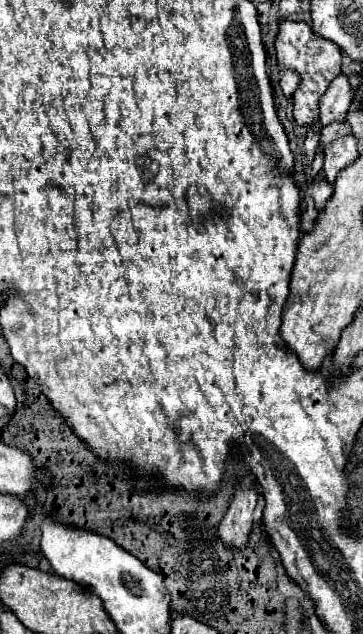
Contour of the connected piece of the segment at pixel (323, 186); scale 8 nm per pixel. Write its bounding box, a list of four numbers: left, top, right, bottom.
[310,172,332,210]

